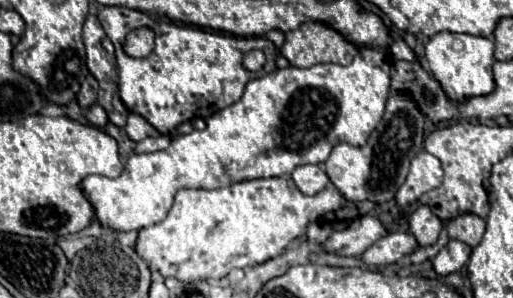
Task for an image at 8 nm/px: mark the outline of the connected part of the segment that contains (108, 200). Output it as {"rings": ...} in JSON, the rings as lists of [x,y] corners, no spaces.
{"rings":[[[363,46],[347,66],[315,64],[311,68],[289,66],[269,72],[263,78],[251,80],[239,102],[207,118],[205,130],[193,130],[189,134],[175,136],[167,150],[153,154],[133,154],[119,178],[87,176],[81,182],[81,188],[89,196],[95,216],[99,216],[101,224],[113,228],[115,232],[127,232],[161,222],[171,210],[173,198],[181,188],[223,188],[253,178],[285,176],[301,164],[323,164],[329,158],[333,146],[341,142],[363,146],[369,134],[381,122],[391,90],[390,66],[385,52]]]}

